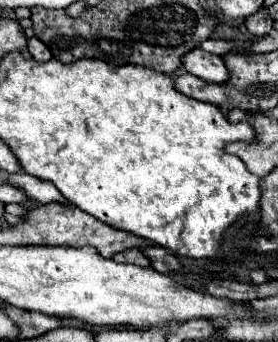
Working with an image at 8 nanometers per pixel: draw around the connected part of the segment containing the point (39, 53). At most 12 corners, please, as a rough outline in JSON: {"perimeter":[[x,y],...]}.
{"perimeter":[[36,36],[28,40],[28,52],[34,60],[52,58],[48,46]]}

